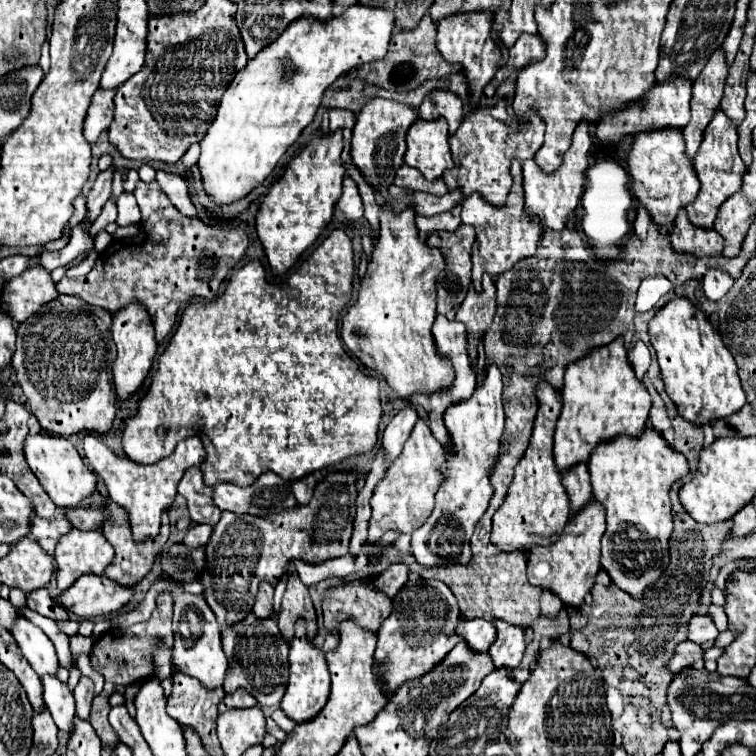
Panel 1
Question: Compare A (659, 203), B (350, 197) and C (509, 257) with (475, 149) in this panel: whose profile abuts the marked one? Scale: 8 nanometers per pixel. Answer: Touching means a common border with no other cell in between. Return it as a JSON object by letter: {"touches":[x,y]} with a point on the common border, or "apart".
{"A":"apart","B":"apart","C":{"touches":[508,193]}}

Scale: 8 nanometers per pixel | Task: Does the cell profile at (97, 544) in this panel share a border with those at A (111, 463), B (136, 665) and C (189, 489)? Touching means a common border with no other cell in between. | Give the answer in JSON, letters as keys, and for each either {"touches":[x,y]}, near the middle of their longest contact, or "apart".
{"A":"apart","B":"apart","C":"apart"}

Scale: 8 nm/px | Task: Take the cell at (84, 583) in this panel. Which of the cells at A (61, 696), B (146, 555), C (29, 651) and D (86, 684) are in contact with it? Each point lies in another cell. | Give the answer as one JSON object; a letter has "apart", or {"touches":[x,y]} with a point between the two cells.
{"A":"apart","B":{"touches":[117,582]},"C":"apart","D":"apart"}

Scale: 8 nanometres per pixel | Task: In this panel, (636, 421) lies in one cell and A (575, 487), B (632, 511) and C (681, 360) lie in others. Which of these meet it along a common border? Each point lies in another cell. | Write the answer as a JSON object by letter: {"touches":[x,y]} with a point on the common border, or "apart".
{"A":{"touches":[574,466]},"B":{"touches":[615,438]},"C":"apart"}

